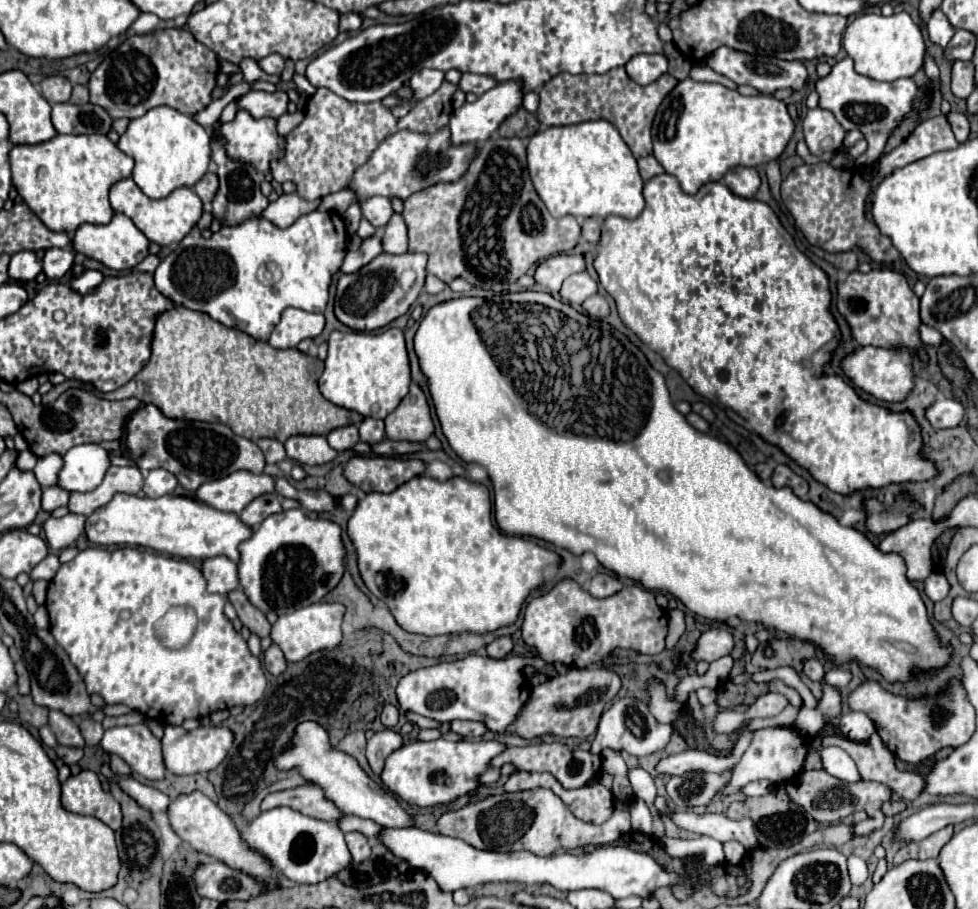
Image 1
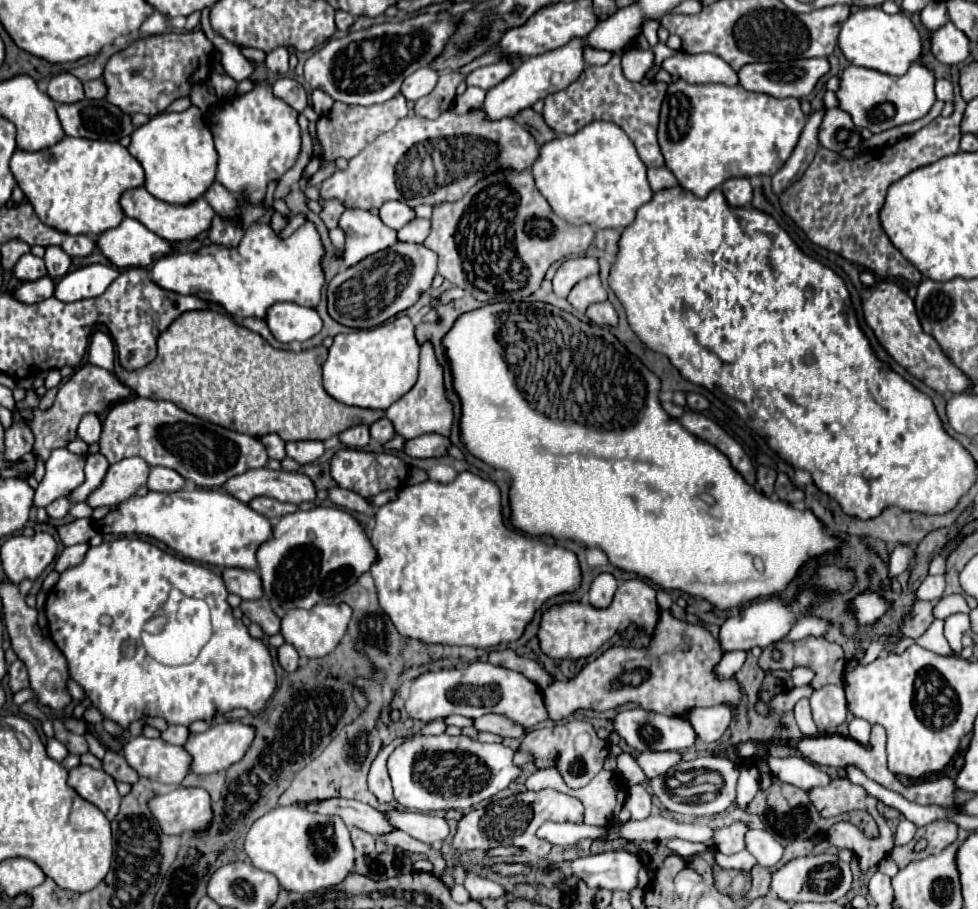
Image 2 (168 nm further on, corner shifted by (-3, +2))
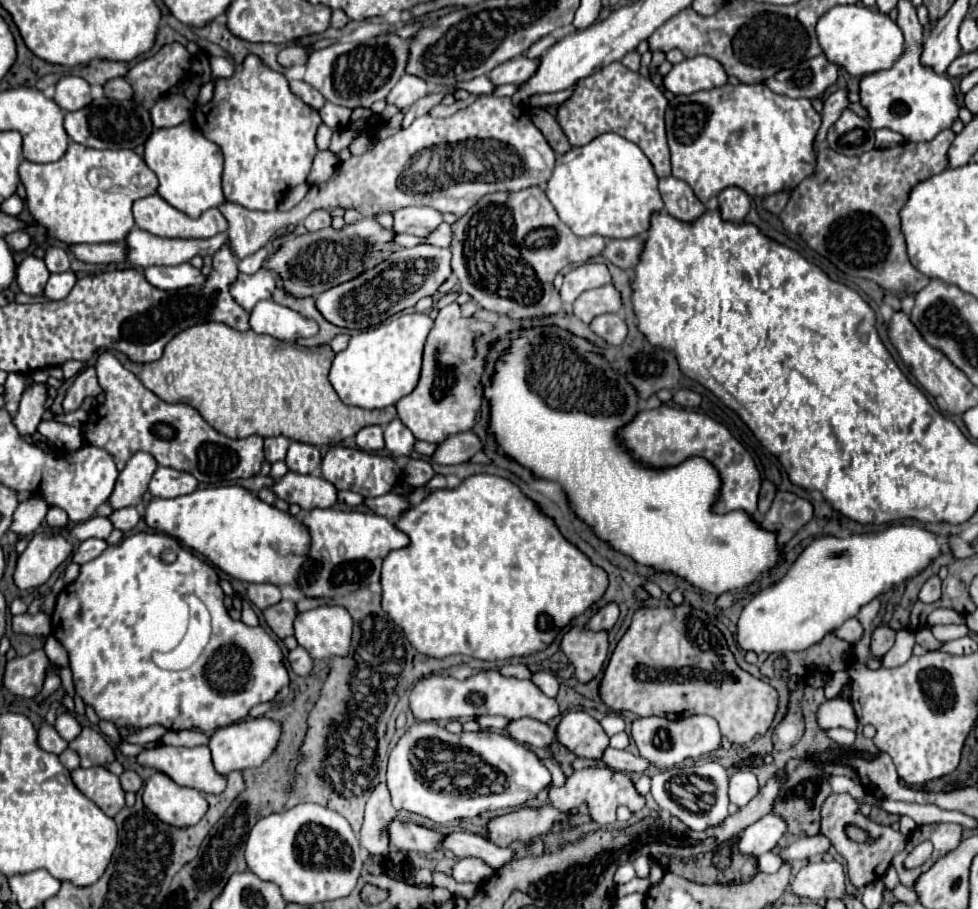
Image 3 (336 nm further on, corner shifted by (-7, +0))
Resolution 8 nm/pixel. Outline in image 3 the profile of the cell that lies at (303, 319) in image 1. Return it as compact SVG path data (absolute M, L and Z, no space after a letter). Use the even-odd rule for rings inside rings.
M264 300L256 304L250 314L250 326L254 332L270 334L278 340L298 340L318 334L316 320L274 300Z

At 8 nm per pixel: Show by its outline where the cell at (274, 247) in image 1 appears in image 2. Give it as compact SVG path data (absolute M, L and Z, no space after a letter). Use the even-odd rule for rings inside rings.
M304 222L290 238L282 240L270 226L248 226L240 246L204 246L194 254L170 254L160 258L150 278L164 290L178 294L196 294L204 300L220 304L234 318L264 318L266 310L276 302L294 302L300 306L316 308L324 274L320 258L324 254L320 236L312 222Z

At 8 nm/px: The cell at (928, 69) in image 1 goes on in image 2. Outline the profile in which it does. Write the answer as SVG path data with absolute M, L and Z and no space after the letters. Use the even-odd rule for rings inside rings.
M936 79L935 94L938 100L944 102L953 102L953 85L947 79Z

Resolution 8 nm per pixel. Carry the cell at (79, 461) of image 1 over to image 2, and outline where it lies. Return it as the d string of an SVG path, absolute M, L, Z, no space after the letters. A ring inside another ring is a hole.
M66 448L52 450L46 460L46 474L34 490L34 508L46 508L60 496L68 496L82 482L82 462L86 456L72 454Z

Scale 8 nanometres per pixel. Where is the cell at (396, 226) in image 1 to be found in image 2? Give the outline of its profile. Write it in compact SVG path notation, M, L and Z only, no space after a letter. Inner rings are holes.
M416 218L414 222L410 222L410 226L404 226L402 230L398 230L398 240L402 242L424 242L426 236L430 234L430 220L424 218Z

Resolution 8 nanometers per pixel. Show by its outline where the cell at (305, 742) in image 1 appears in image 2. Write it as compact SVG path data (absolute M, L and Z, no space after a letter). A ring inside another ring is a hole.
M394 810L388 814L388 818L390 822L394 822L396 828L404 830L406 834L426 844L442 844L450 834L448 822L442 816L418 814L410 810Z

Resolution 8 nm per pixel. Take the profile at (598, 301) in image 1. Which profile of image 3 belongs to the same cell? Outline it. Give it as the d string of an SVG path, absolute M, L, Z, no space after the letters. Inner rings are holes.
M618 314L596 316L590 328L596 336L600 336L602 340L606 340L606 344L612 344L612 346L622 344L626 338L626 322Z

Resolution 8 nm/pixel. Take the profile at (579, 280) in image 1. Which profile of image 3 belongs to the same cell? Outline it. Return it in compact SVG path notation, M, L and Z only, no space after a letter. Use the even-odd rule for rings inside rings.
M604 284L600 288L592 288L582 292L574 302L574 314L584 322L590 324L592 318L608 312L618 312L622 308L620 294L612 284Z

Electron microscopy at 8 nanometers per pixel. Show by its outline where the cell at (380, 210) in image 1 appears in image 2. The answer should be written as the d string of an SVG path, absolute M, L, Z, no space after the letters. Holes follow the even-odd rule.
M386 202L386 206L380 208L380 218L388 228L400 230L402 226L416 218L416 212L404 202Z

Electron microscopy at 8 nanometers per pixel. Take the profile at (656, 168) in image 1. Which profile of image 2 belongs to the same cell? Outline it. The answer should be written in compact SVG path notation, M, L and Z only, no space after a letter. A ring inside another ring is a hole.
M666 166L664 168L648 168L648 182L654 192L678 186L678 180L674 178L674 174Z

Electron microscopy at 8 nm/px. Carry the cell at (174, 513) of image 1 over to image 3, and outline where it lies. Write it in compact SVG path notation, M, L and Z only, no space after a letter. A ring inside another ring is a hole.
M240 486L198 488L190 496L170 500L152 498L142 506L142 520L152 530L176 538L228 576L244 582L296 586L298 570L310 548L310 536L294 516L264 504Z

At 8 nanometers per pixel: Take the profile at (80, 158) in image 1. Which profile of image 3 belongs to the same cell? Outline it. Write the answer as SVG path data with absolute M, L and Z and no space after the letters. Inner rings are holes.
M70 142L66 154L48 164L36 164L24 160L18 168L20 180L26 188L26 204L32 218L42 224L48 234L64 244L100 244L100 242L122 242L126 234L134 228L132 202L144 196L150 196L158 188L156 174L146 166L142 156L132 150L96 150L82 144Z

